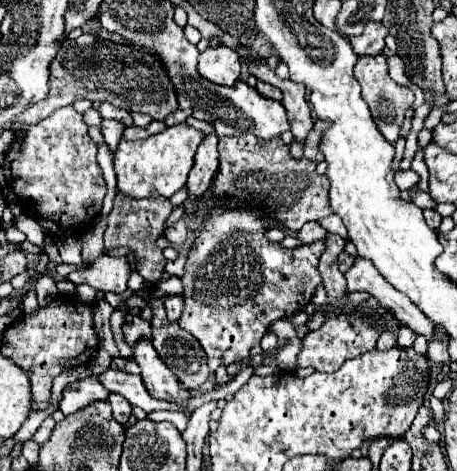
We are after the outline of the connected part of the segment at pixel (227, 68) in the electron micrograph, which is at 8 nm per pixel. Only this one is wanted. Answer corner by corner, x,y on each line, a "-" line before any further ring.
221,46
221,48
207,48
199,56
197,72
201,78
221,84
221,86
235,86
241,74
241,62
235,50

